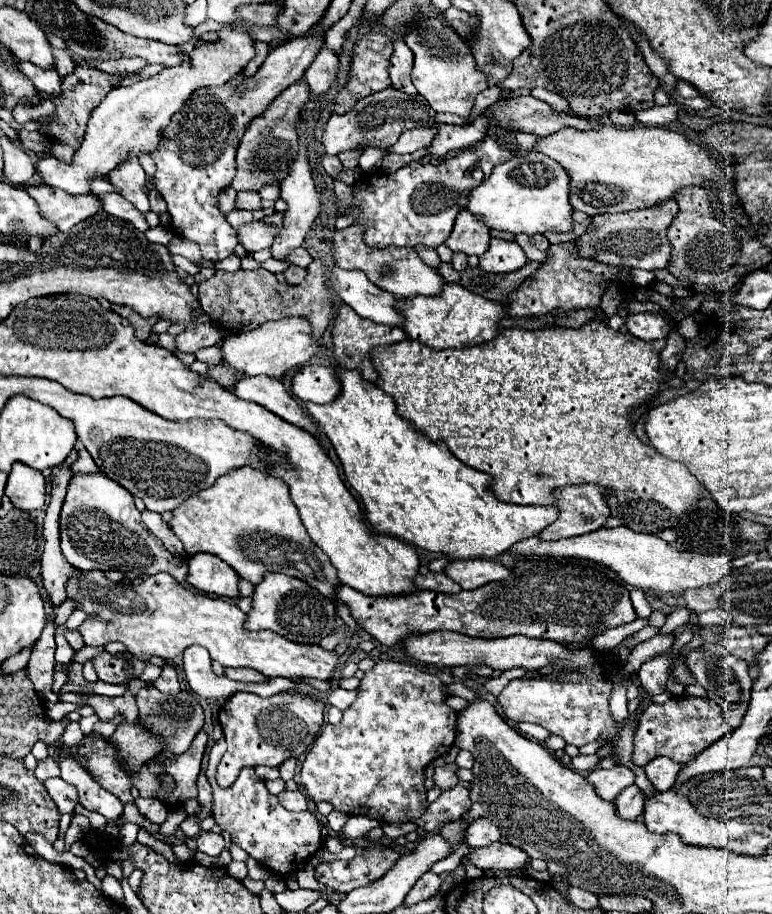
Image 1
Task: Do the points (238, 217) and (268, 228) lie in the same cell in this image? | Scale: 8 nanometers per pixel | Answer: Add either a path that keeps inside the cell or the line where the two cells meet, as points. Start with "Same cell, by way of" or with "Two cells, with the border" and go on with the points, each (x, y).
Two cells, with the border (236, 229), (241, 228), (243, 225), (250, 225), (252, 222), (263, 220), (264, 218), (266, 218), (266, 216), (270, 216), (270, 214), (275, 213)

